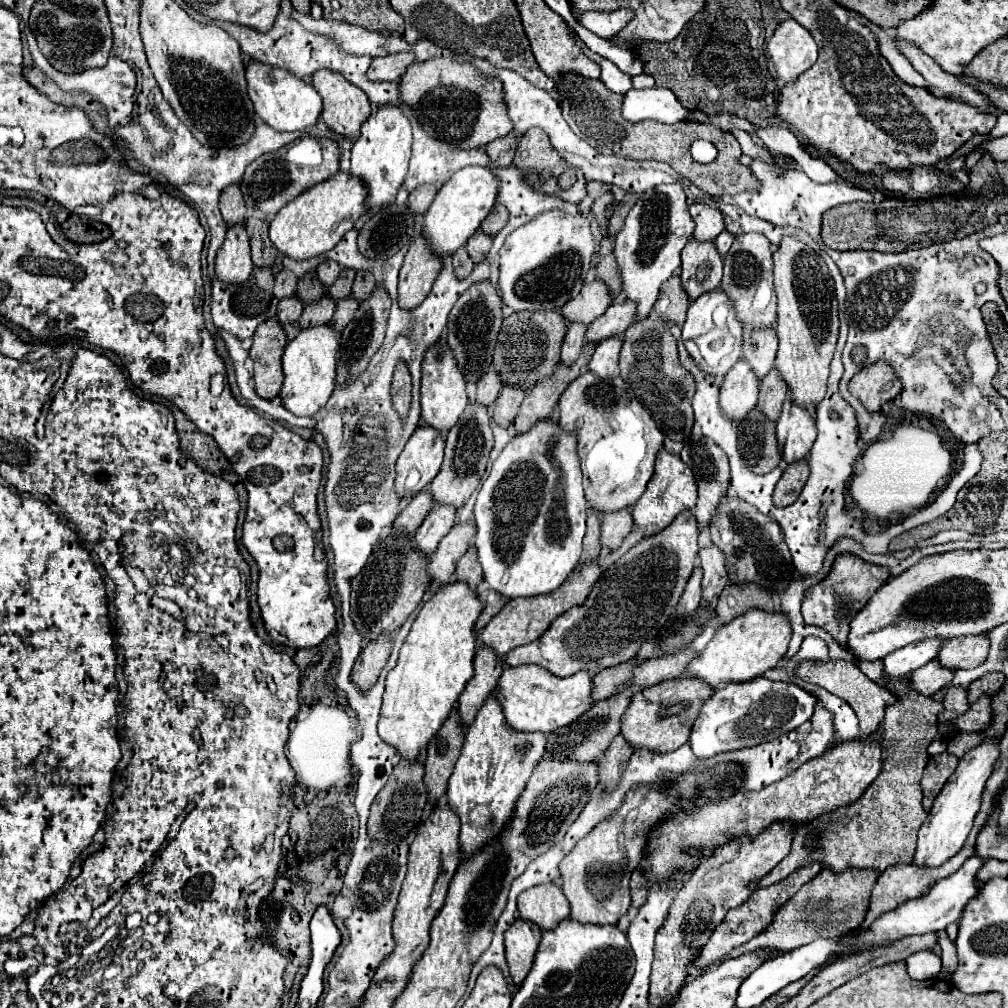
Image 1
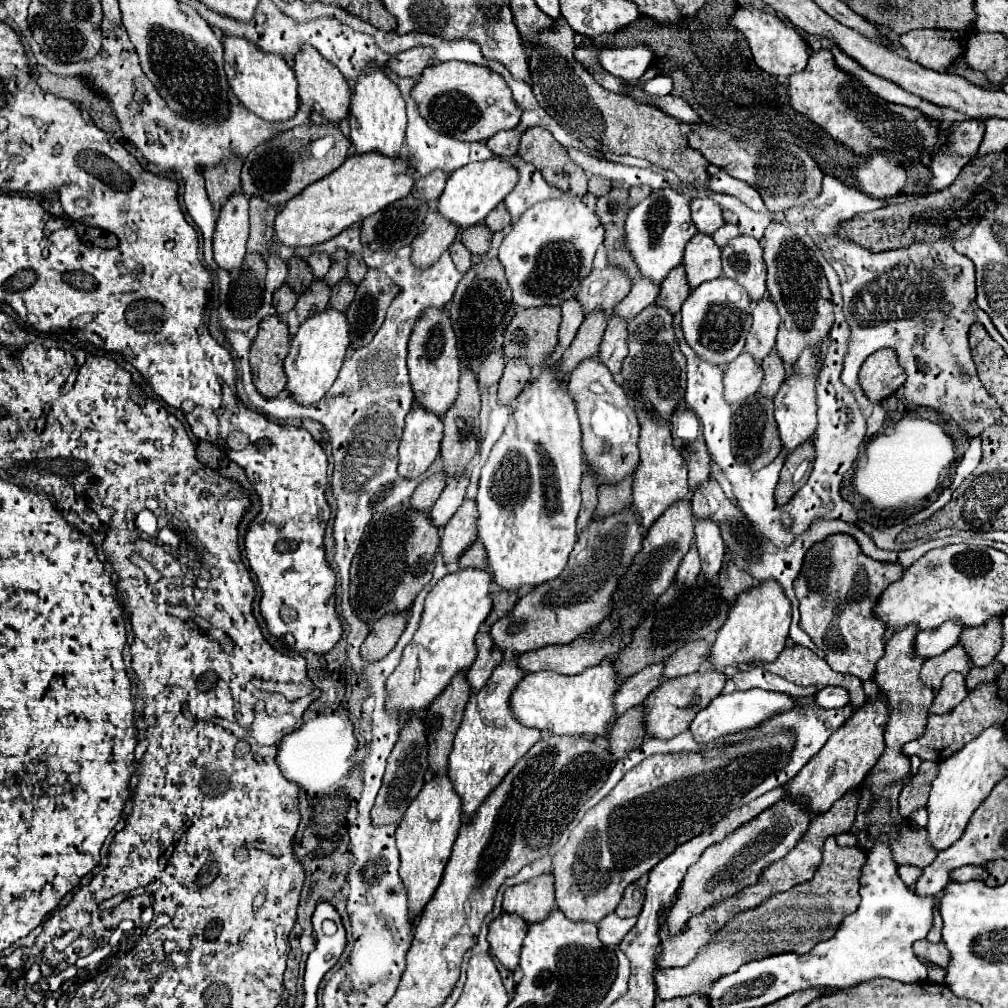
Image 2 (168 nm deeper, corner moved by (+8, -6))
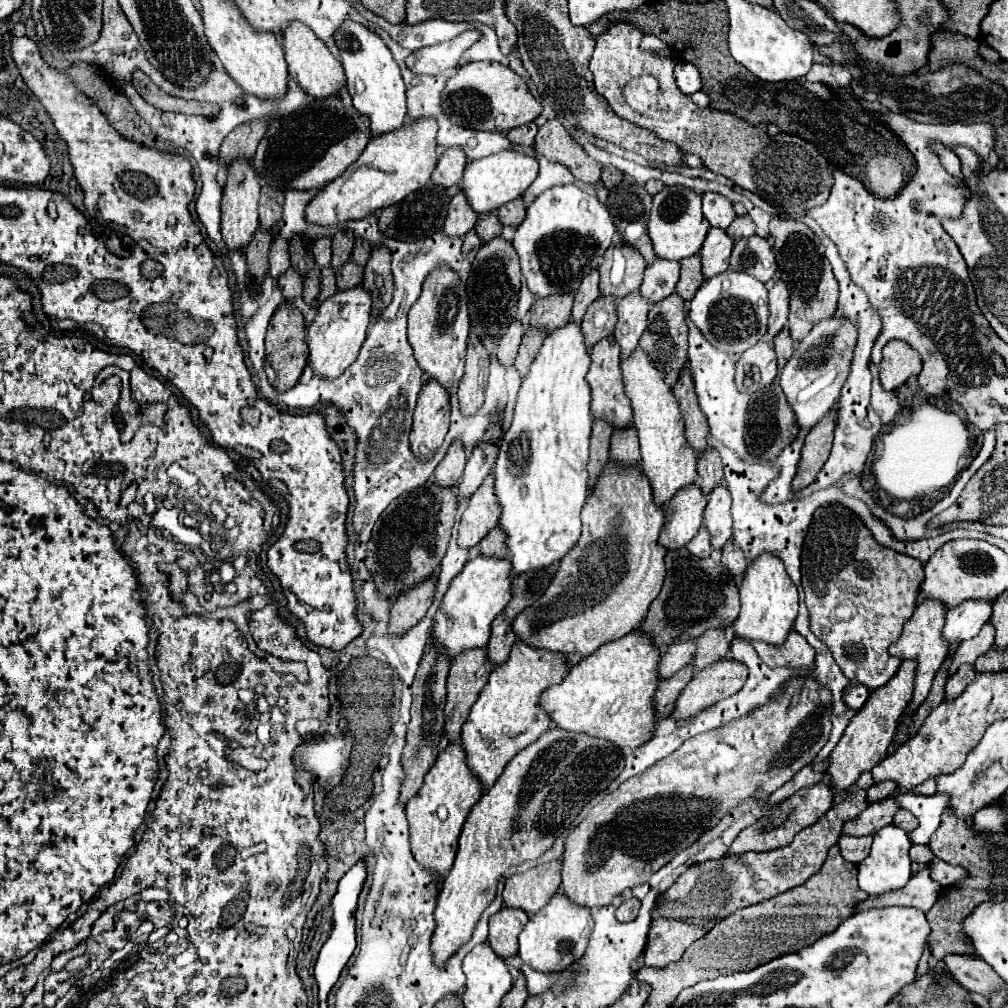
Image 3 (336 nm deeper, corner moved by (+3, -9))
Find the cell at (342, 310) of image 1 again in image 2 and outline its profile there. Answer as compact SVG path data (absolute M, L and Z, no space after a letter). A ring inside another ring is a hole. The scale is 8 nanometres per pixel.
M342 280L338 282L336 286L332 286L332 298L330 298L330 308L334 310L340 310L340 312L346 312L346 308L350 306L352 298L354 298L354 292L356 292L356 286L348 280Z

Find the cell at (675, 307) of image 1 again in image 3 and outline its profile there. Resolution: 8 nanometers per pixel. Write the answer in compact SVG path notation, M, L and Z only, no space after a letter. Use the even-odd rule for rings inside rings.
M695 253L691 257L685 257L681 261L681 277L675 287L675 293L681 295L685 299L685 303L689 303L703 281L705 281L705 277L701 273L701 255Z

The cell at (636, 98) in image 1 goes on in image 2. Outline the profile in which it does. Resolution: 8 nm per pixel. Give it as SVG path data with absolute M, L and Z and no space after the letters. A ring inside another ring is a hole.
M656 76L656 78L652 78L650 82L646 82L642 90L644 90L648 96L666 96L666 94L670 94L670 90L672 90L672 80L670 80L670 78L664 78L664 76Z

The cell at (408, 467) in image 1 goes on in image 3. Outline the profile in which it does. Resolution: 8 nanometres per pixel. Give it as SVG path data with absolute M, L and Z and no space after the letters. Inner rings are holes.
M429 379L421 387L409 437L411 449L419 459L429 459L437 453L449 429L449 415L449 393L443 385Z

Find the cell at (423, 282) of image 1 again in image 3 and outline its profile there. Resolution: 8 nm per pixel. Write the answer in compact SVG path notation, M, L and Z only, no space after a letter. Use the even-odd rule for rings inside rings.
M459 191L451 203L449 203L449 211L447 211L447 219L443 225L443 231L449 233L451 237L463 237L467 231L471 231L477 223L479 215L471 209L471 205L465 199L465 193Z

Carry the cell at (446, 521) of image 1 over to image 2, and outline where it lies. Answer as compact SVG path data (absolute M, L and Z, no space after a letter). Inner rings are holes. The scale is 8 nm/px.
M468 476L460 478L460 482L448 482L446 484L446 488L440 494L440 498L436 500L436 504L432 506L432 510L428 512L428 518L430 518L432 526L444 528L444 524L454 516L454 512L464 502L466 486L468 486Z

